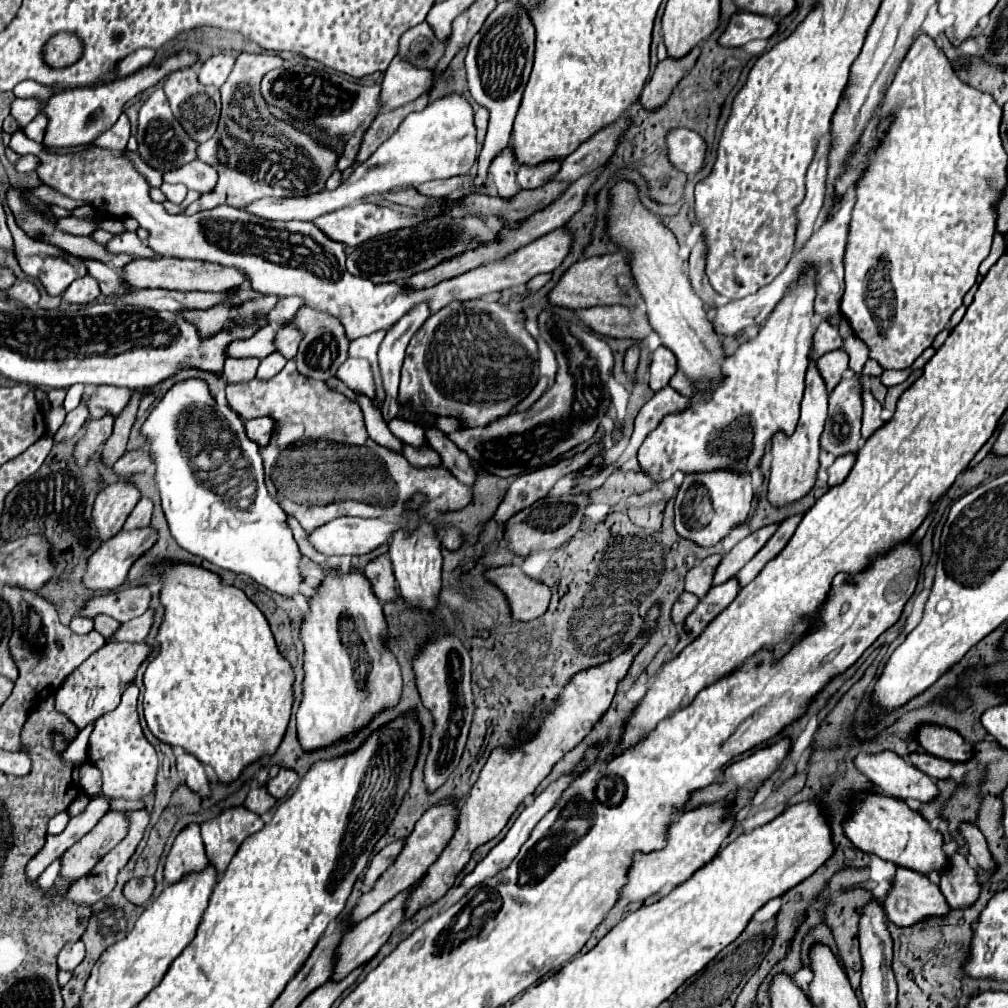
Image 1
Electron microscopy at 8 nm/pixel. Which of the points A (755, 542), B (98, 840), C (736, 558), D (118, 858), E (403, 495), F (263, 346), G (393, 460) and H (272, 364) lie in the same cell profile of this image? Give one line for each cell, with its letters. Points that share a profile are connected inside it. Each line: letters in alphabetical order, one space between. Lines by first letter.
A C
B
D
E G
F
H

